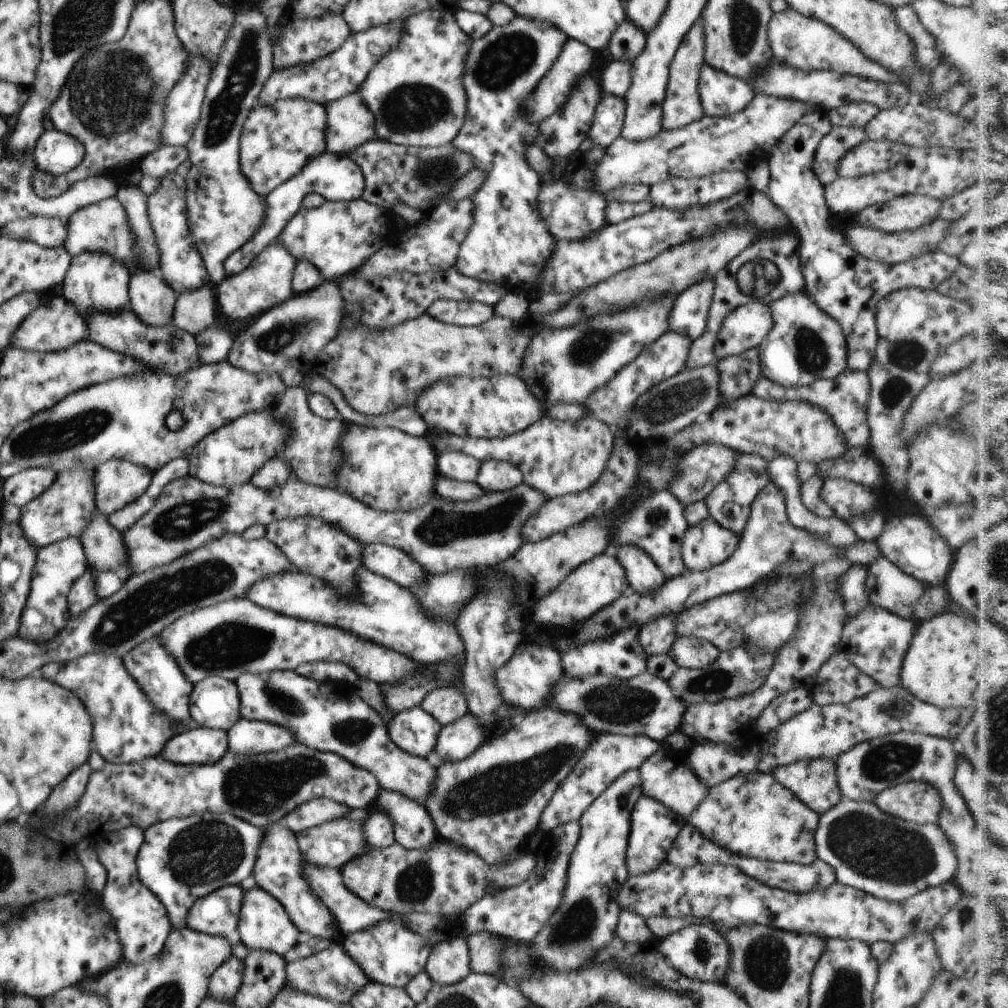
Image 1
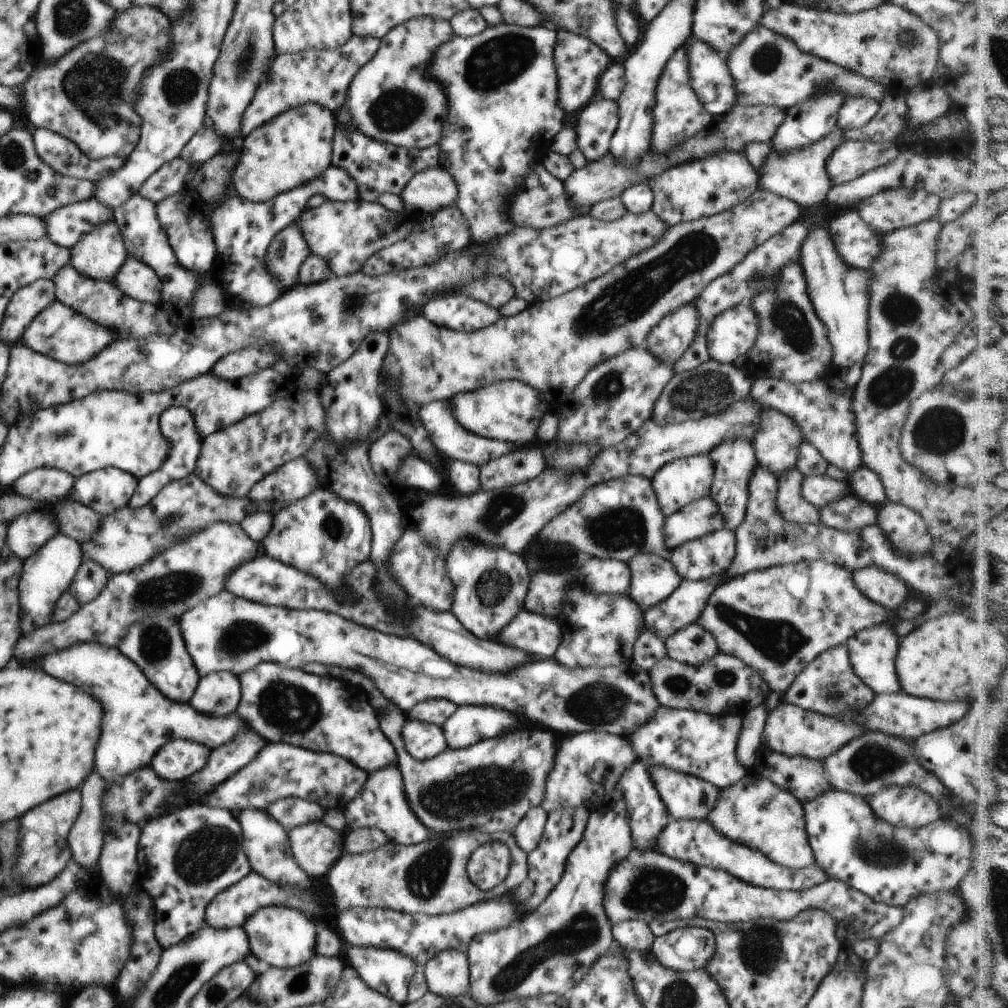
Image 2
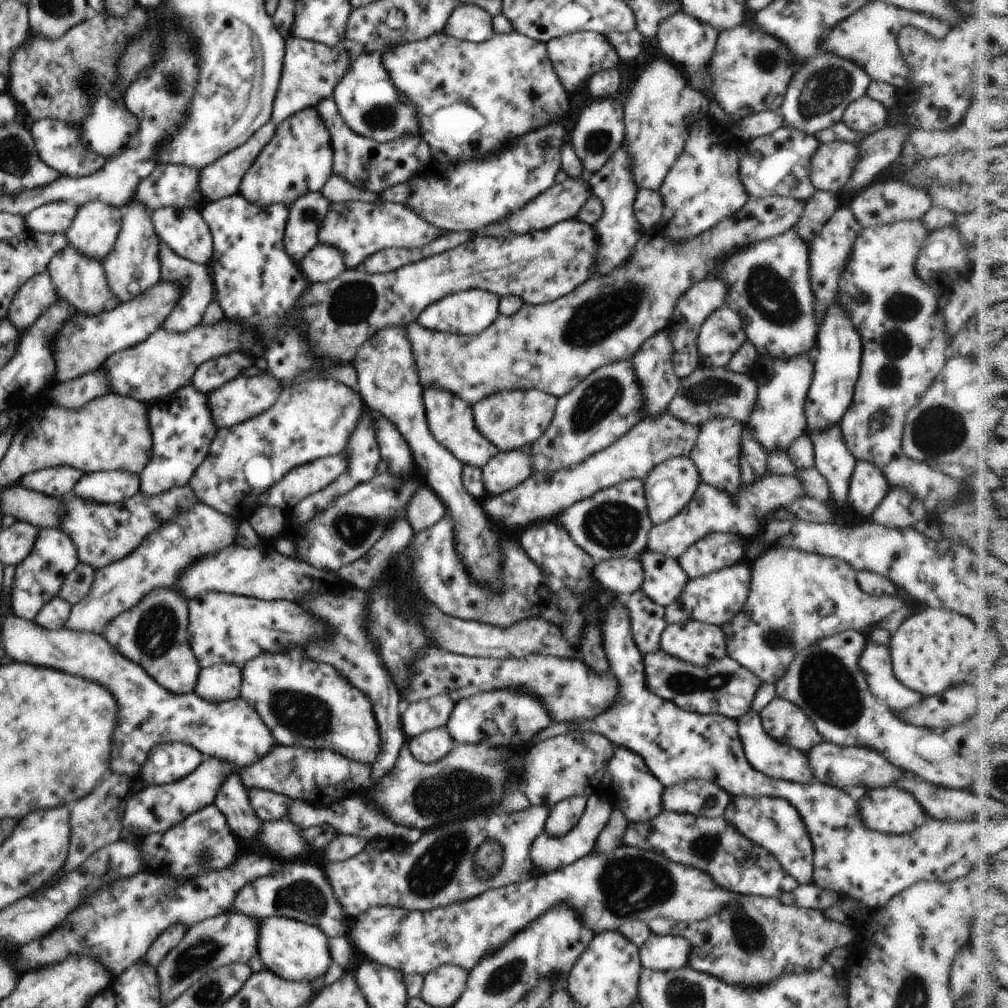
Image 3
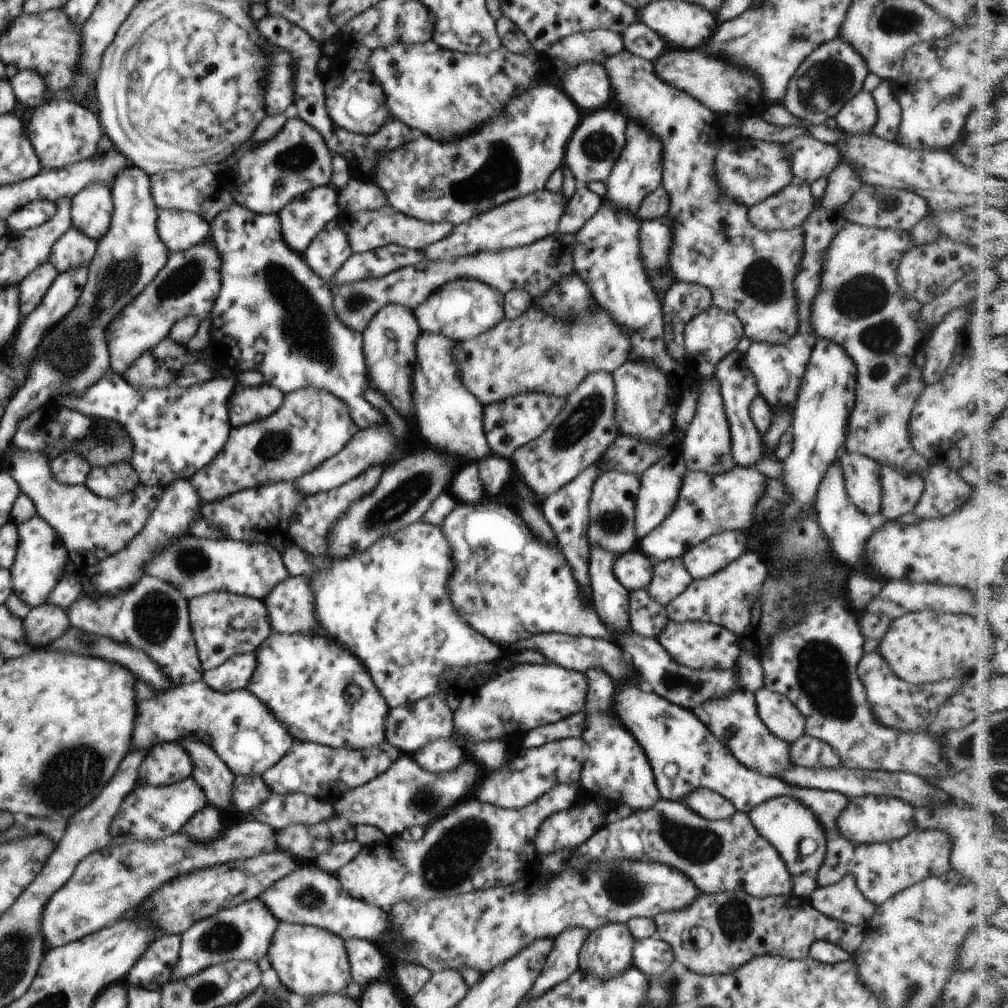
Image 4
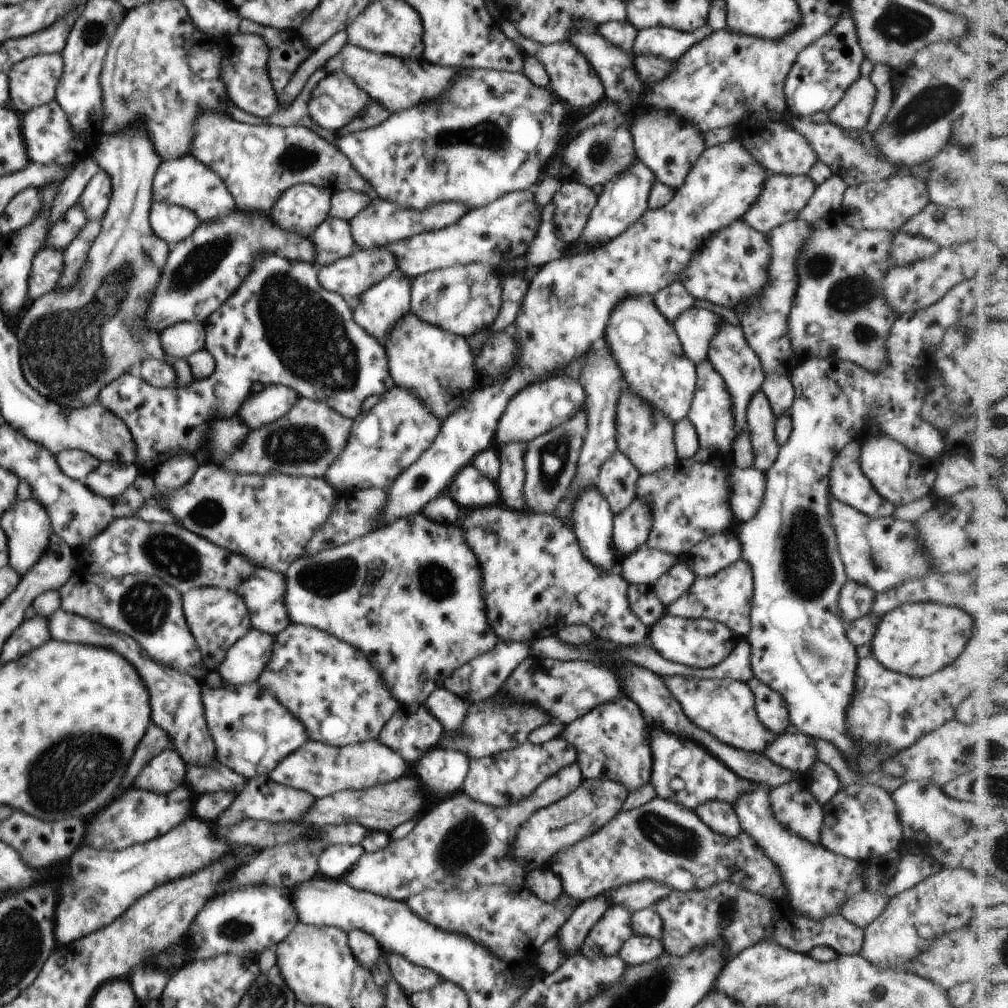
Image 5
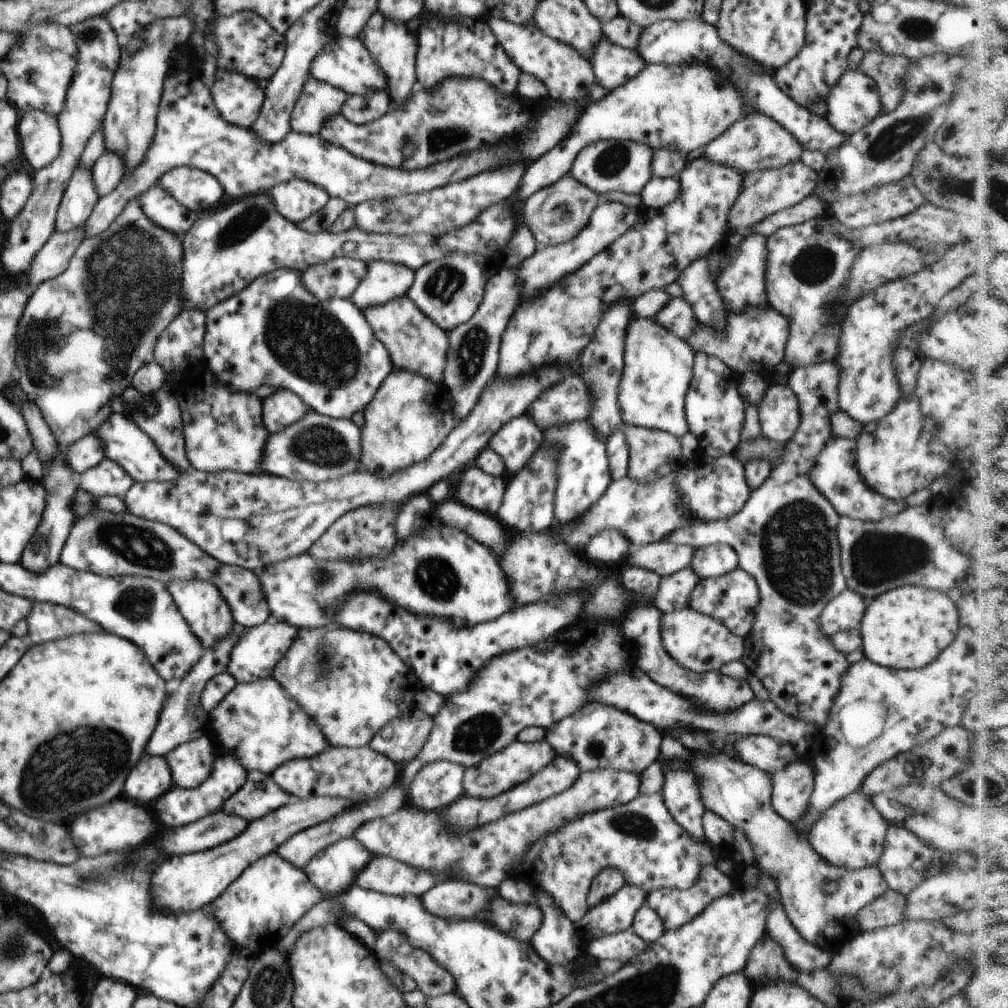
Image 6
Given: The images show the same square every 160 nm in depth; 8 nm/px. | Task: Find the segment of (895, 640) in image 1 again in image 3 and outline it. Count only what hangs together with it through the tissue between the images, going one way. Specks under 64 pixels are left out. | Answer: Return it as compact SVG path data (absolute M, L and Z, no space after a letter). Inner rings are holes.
M867 640L858 659L870 692L897 713L918 704L924 697L906 688L895 676L888 646Z

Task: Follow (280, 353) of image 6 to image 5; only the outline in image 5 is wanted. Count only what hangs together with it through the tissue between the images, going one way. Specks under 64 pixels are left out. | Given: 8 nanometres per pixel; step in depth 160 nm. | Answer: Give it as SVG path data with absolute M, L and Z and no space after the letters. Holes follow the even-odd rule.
M262 253L258 255L252 263L251 271L243 278L238 290L234 294L230 295L230 298L226 300L226 303L221 304L220 308L217 308L204 322L205 325L205 349L212 354L215 358L215 371L212 376L205 379L191 379L184 386L175 387L162 387L158 388L148 384L139 374L138 371L130 370L115 378L112 382L108 383L108 386L102 388L102 394L98 394L98 402L102 404L104 408L108 408L110 412L113 412L118 418L121 418L126 426L132 433L136 445L136 459L139 463L139 472L141 474L149 473L150 476L154 476L154 473L170 458L176 457L178 454L184 453L189 455L198 455L202 460L202 464L214 463L208 460L209 452L207 451L207 429L212 419L231 419L234 417L242 402L250 396L250 386L254 382L262 382L264 386L268 385L284 385L296 391L300 397L308 397L312 400L320 400L326 404L329 404L336 412L339 412L342 416L349 419L355 419L360 413L362 404L368 396L372 394L384 394L386 390L390 390L394 386L392 382L392 376L388 372L388 364L386 364L387 354L382 344L378 344L378 341L370 336L353 317L352 308L348 306L347 301L343 296L338 293L326 290L318 280L318 268L315 264L288 260L286 257L278 256L276 253Z

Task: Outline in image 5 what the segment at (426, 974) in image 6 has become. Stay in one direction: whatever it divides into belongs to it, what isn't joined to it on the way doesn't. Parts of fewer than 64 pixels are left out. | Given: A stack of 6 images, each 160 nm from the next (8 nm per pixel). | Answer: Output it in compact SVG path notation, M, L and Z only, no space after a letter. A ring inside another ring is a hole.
M384 953L384 957L391 970L391 976L407 996L428 990L441 979L433 970L412 964L403 956Z

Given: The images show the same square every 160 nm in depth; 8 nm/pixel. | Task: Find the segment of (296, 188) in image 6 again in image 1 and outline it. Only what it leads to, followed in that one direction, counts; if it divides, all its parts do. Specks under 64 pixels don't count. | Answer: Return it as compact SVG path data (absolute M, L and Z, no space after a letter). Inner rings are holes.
M274 240L262 253L256 254L243 272L225 277L220 285L215 287L218 314L230 320L250 320L252 316L260 316L288 301L288 298L294 295L292 280L297 262L295 257Z

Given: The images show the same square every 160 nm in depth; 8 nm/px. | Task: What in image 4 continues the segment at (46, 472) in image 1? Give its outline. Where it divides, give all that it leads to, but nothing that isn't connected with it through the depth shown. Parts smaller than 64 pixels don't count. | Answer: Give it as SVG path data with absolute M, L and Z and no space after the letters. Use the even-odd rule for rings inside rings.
M73 451L62 452L50 461L50 472L60 484L85 484L92 468L92 464L88 464L82 454Z

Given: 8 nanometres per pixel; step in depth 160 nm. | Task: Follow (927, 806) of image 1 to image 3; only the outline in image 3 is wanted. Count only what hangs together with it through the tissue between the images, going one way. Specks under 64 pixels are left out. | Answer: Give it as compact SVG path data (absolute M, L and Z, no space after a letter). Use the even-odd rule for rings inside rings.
M896 785L866 790L857 803L863 823L878 832L909 833L928 818L912 793Z

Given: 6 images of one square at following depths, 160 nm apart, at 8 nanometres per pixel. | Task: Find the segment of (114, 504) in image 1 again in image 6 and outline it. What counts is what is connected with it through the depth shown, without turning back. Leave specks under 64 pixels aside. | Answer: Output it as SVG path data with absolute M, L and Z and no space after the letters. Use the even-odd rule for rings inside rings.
M105 458L94 468L82 472L78 476L78 482L81 490L88 492L92 497L123 498L135 481L116 462Z

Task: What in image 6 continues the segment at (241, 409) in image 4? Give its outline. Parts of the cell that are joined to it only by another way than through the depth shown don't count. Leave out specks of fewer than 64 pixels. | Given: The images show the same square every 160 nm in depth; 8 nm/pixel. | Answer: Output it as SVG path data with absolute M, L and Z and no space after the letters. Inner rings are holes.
M276 390L262 402L262 421L268 432L273 434L302 420L308 409L290 390Z

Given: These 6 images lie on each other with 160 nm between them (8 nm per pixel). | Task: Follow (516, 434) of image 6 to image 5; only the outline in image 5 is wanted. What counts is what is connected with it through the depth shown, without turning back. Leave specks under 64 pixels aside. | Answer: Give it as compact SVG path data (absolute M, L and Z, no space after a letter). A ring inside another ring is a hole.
M512 443L500 445L500 478L498 478L498 488L504 504L512 510L522 510L524 504L524 451L527 443Z

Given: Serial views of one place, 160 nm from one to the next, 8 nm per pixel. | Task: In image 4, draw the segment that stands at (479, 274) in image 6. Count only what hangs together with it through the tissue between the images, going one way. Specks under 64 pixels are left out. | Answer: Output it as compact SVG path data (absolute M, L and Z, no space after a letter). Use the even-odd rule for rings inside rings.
M456 278L446 282L442 288L434 290L413 311L413 314L421 332L442 334L450 340L468 340L491 330L505 319L504 304L502 304L504 295L480 280Z

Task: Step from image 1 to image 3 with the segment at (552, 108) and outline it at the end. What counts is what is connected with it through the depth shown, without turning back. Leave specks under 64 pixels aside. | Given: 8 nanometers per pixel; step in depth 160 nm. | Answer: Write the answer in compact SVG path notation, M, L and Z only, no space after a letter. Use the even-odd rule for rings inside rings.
M594 31L564 33L547 42L547 51L562 86L568 92L576 92L578 88L585 86L592 74L595 75L596 72L602 72L602 70L610 70L618 64L616 49L603 34Z

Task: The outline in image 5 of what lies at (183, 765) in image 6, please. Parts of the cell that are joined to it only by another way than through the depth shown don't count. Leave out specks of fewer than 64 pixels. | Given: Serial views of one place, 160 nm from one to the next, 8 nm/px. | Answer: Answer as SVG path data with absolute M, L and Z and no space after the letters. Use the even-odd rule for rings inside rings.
M215 760L206 768L187 764L186 785L193 794L229 791L240 795L250 779Z

